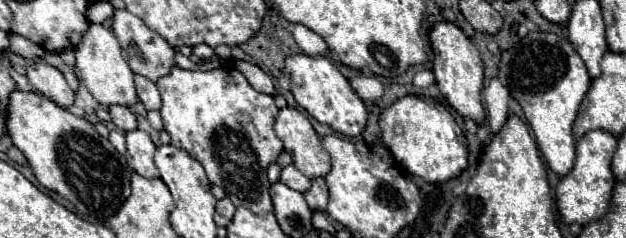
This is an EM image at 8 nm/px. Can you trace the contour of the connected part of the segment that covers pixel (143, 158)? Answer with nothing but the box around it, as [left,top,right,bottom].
[126,129,160,179]

